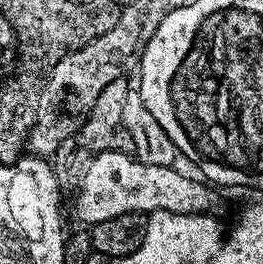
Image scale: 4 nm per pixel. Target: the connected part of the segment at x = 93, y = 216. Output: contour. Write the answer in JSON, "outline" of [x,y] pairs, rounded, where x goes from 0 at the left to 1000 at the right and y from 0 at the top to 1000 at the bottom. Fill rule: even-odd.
{"outline":[[[479,568],[380,576],[369,591],[338,595],[327,629],[312,652],[312,686],[297,697],[297,731],[281,742],[281,818],[316,833],[327,856],[411,841],[411,826],[456,826],[456,811],[506,803],[764,818],[795,807],[814,773],[817,716],[795,693],[764,678],[734,682],[673,652],[662,629],[551,621]]]}

